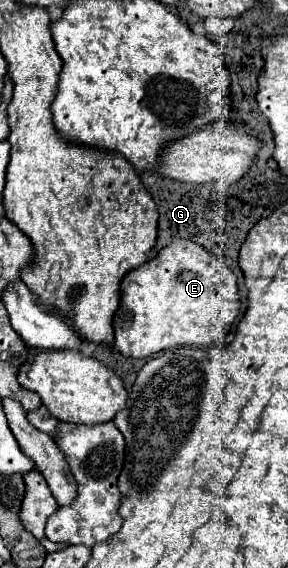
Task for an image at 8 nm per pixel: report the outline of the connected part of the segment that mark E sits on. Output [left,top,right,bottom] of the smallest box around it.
[114,240,240,358]

